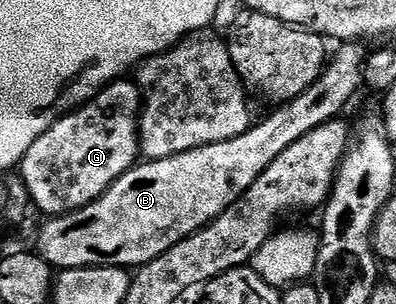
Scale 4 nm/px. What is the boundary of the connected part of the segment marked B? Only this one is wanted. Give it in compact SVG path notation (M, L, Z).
M346 42L341 45L338 53L333 53L322 76L304 94L296 97L288 104L283 104L260 124L255 123L250 131L224 142L209 144L196 150L188 150L184 154L169 156L163 160L146 160L139 162L125 172L115 184L102 195L99 200L84 206L75 212L63 216L55 216L45 221L42 233L38 236L36 252L51 265L54 270L68 268L125 268L137 270L144 264L150 264L160 258L172 246L184 242L188 237L195 236L208 227L220 214L224 214L240 197L248 191L300 138L304 138L316 126L324 126L329 120L337 120L342 111L354 100L358 91L363 91L364 81L362 69L366 67L368 57L367 45L362 42Z

